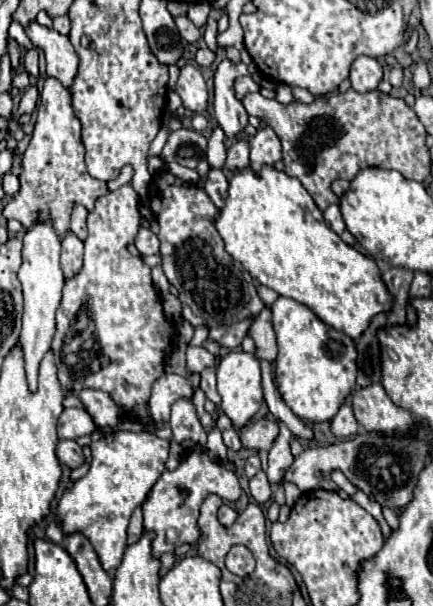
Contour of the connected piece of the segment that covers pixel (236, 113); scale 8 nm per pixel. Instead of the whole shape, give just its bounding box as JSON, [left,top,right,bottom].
[214,59,248,139]

